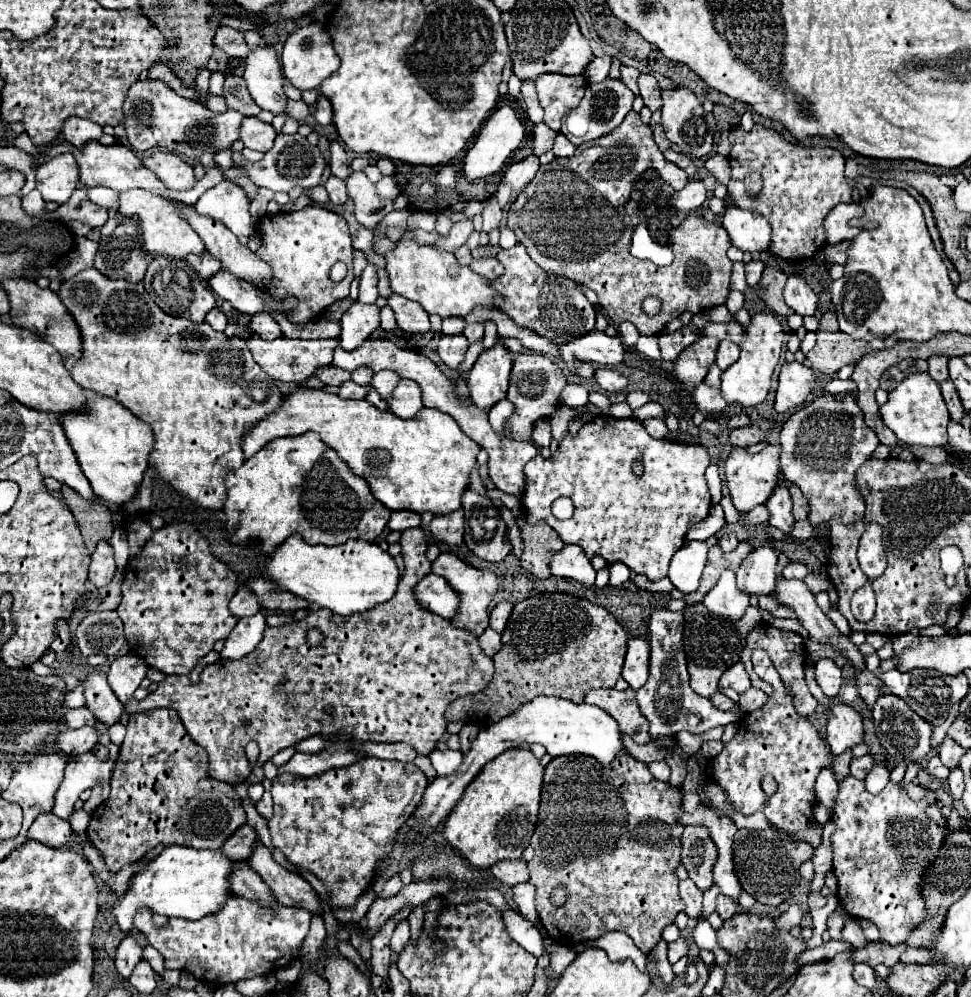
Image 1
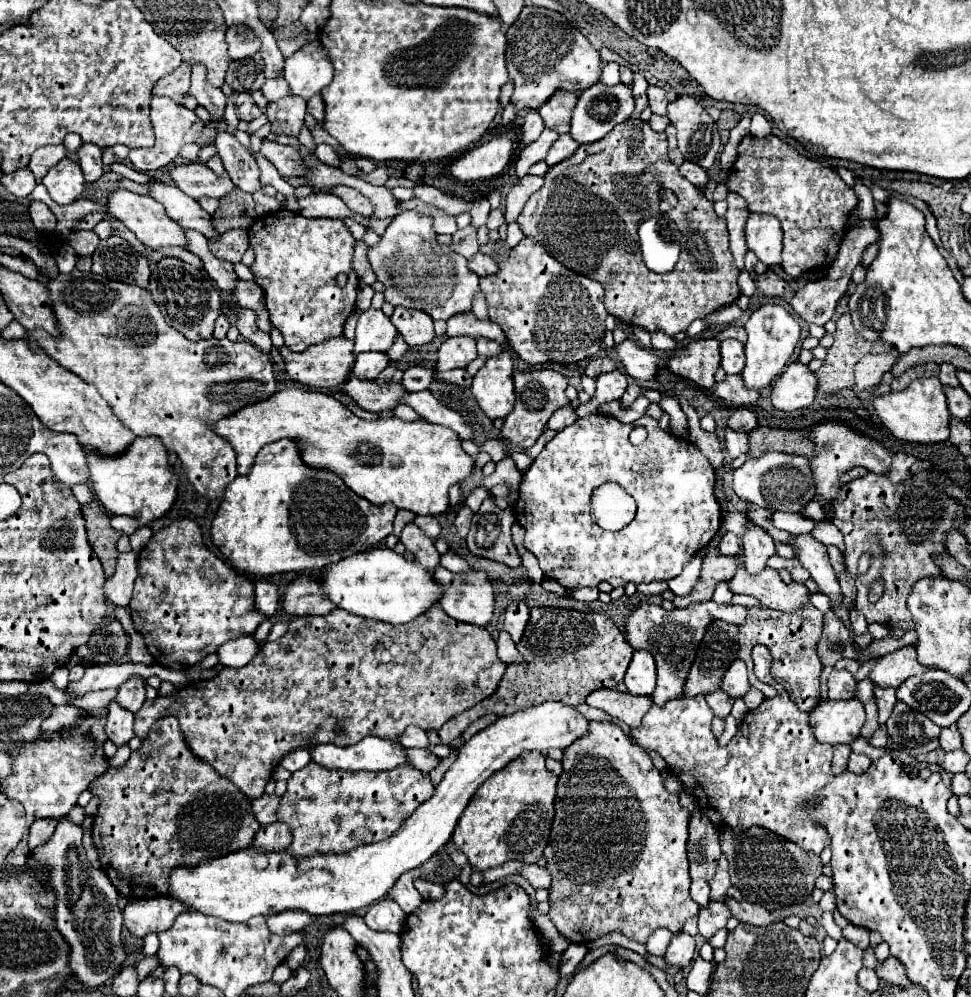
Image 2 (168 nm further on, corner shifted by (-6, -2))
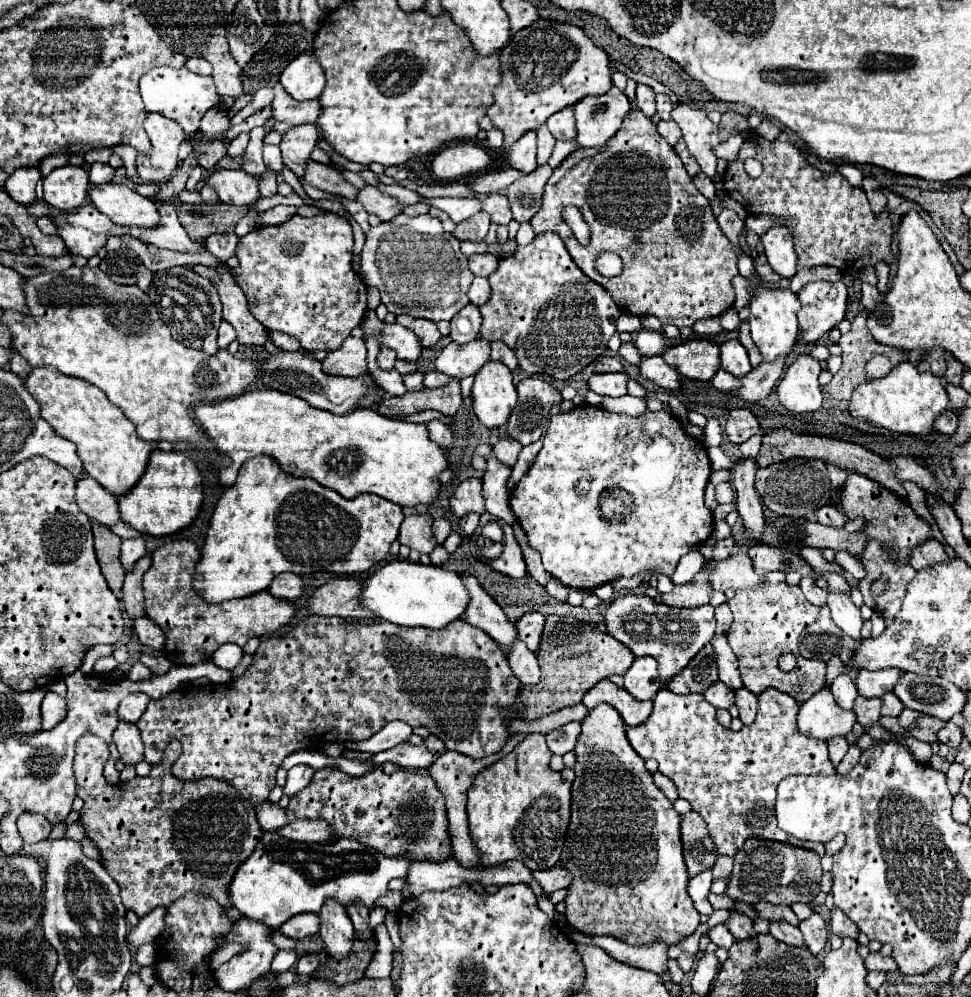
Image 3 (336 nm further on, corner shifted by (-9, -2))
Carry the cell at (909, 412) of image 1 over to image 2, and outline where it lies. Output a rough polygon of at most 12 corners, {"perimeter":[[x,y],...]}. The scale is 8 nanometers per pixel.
{"perimeter":[[918,378],[876,396],[878,418],[900,440],[950,438],[944,386]]}

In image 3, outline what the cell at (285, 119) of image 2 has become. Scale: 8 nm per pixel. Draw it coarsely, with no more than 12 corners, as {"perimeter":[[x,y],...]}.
{"perimeter":[[301,124],[281,140],[283,164],[301,180],[317,126]]}

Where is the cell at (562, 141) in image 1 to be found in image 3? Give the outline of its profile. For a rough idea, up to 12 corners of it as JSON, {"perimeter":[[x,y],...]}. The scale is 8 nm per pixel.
{"perimeter":[[557,142],[549,166],[557,168],[579,144]]}

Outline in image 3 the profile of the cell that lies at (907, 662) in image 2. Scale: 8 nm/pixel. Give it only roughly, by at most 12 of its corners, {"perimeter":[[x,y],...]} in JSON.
{"perimeter":[[899,668],[863,670],[855,686],[865,698],[883,698],[901,678]]}

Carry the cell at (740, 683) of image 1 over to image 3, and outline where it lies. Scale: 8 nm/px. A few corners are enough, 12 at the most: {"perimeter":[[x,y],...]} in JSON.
{"perimeter":[[711,638],[719,680],[737,690],[743,686],[727,638]]}

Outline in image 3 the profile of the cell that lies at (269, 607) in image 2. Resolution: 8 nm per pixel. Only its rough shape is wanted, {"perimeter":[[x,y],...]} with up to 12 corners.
{"perimeter":[[279,574],[269,592],[281,600],[303,594],[303,578]]}

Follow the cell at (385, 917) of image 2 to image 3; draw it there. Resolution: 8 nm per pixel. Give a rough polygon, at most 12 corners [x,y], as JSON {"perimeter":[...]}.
{"perimeter":[[385,924],[375,928],[377,952],[365,978],[391,974],[393,948]]}

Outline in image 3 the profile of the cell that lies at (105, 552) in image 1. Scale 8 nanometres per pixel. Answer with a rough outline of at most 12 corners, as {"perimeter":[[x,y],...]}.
{"perimeter":[[143,556],[125,576],[123,600],[131,618],[145,614],[143,574],[151,556]]}

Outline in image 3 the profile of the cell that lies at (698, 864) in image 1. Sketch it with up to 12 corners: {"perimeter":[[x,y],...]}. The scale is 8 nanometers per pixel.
{"perimeter":[[681,816],[681,846],[689,876],[717,860],[707,824]]}

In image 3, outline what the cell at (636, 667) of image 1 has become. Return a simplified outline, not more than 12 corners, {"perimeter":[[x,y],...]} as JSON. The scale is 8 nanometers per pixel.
{"perimeter":[[635,658],[623,678],[637,700],[661,690],[653,658]]}

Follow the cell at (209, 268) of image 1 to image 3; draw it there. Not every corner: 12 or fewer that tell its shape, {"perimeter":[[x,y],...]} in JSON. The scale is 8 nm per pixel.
{"perimeter":[[211,234],[205,248],[221,262],[235,256],[239,236]]}

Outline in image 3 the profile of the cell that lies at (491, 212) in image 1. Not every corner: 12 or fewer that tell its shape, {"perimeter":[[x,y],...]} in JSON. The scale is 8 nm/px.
{"perimeter":[[489,194],[483,210],[495,224],[513,220],[505,194]]}

